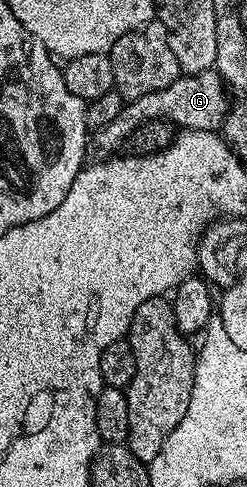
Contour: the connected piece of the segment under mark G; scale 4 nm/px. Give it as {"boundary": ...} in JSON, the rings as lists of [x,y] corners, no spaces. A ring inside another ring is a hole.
{"boundary":[[[209,71],[198,74],[182,75],[170,87],[162,87],[158,91],[150,91],[150,95],[142,95],[129,101],[122,107],[118,119],[106,123],[106,127],[95,130],[88,142],[88,153],[93,162],[103,161],[125,148],[129,135],[142,123],[147,121],[170,121],[173,126],[184,129],[219,130],[224,124],[230,104],[229,90],[219,72]]]}

